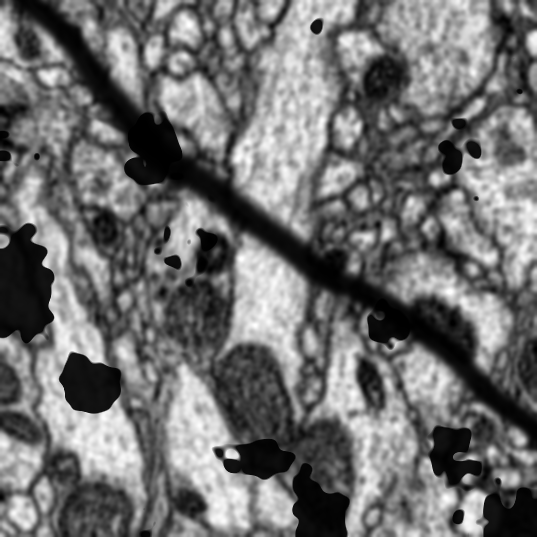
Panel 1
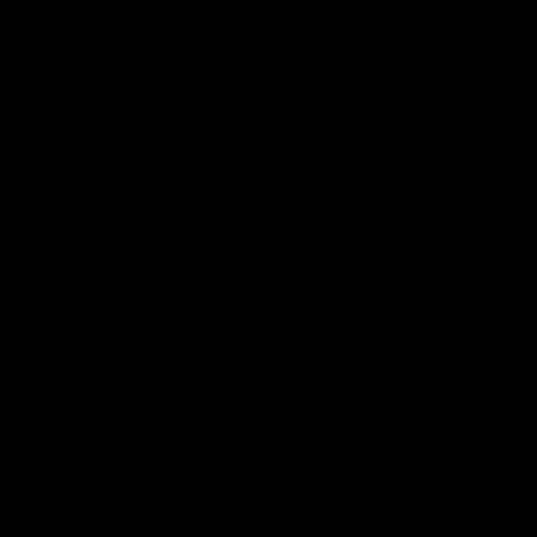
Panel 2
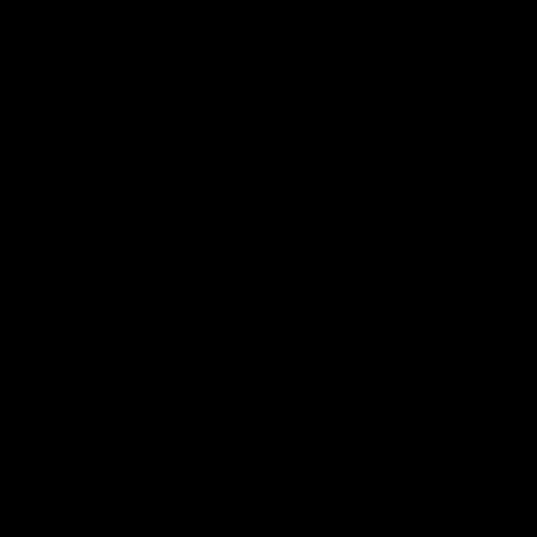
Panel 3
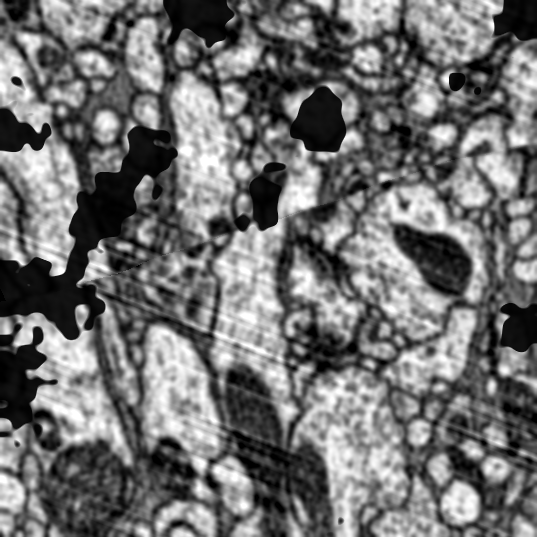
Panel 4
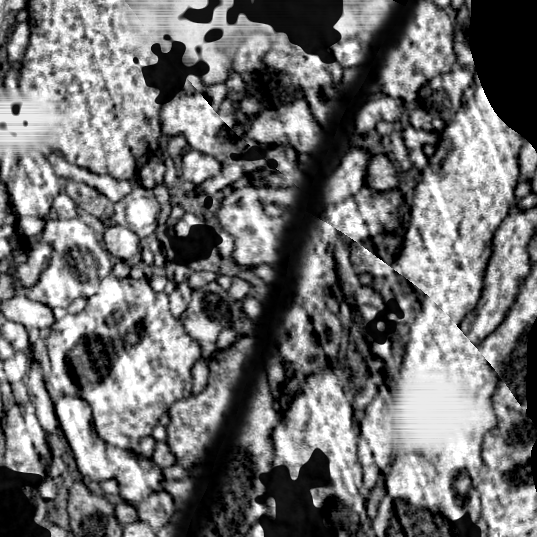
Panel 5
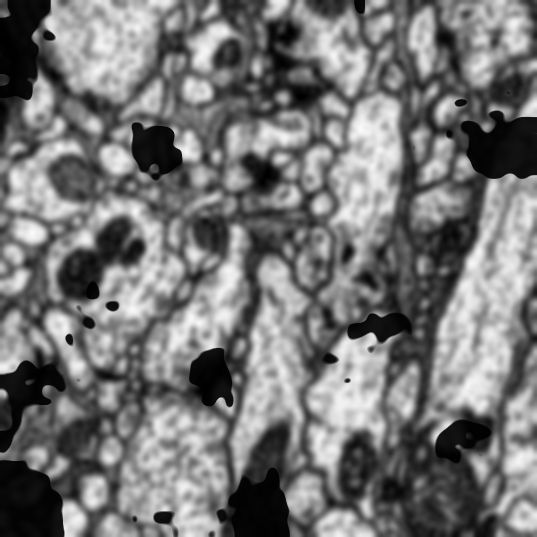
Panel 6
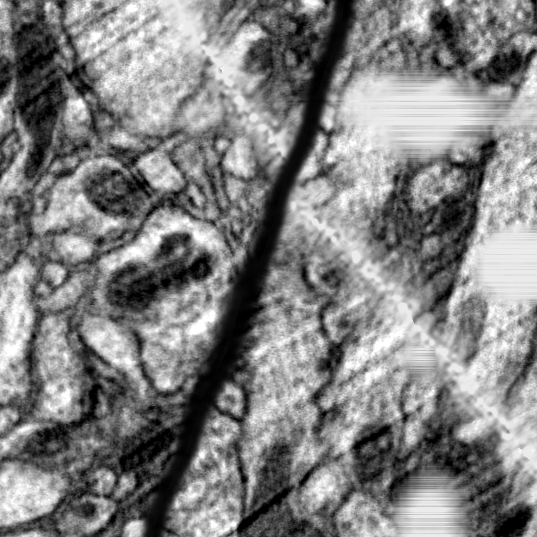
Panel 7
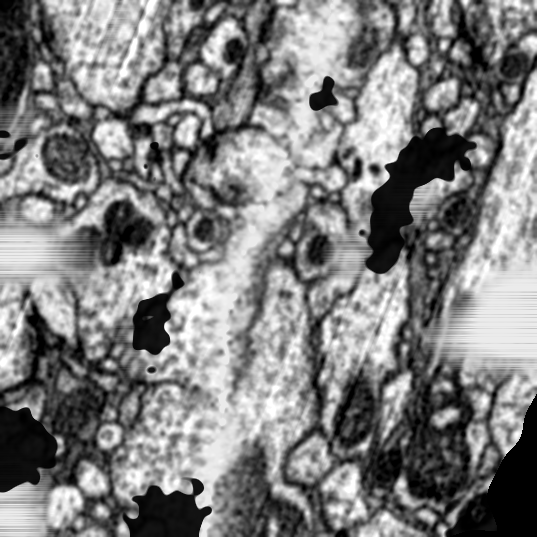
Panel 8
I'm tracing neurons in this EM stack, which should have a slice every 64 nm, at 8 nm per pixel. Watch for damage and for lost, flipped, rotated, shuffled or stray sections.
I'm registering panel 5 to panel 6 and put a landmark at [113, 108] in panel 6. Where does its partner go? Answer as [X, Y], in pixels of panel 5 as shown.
[115, 187]

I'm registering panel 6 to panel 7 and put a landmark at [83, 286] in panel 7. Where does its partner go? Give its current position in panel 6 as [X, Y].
[40, 268]

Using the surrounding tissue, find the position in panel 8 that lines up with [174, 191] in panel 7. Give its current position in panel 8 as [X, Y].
[124, 162]

